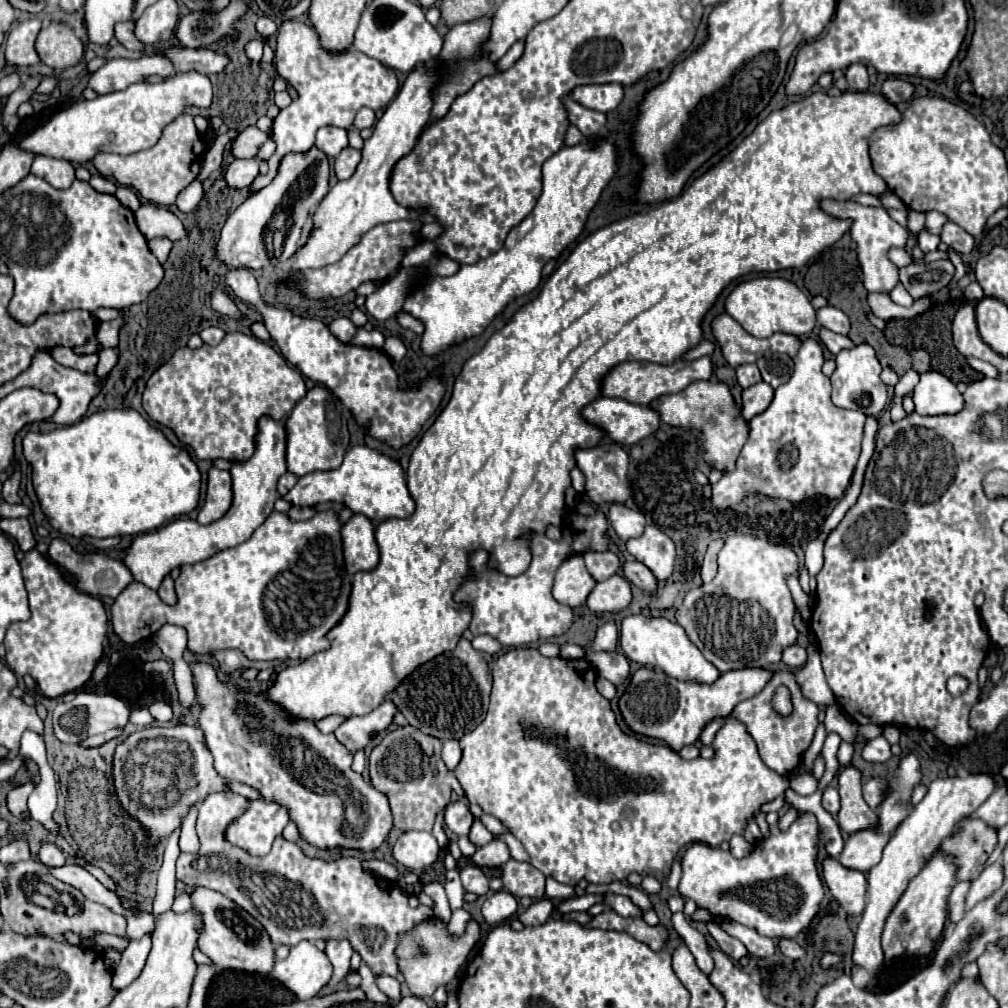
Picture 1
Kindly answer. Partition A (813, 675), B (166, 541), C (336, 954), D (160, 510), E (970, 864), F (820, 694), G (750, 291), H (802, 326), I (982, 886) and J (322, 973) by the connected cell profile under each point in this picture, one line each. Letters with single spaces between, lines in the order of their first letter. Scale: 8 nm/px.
A F
B
C
D
E
G H
I
J

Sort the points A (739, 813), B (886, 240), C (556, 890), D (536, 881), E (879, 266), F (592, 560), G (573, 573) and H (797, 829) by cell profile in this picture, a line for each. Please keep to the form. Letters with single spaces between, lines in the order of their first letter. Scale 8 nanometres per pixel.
A
B E
C
D
F
G
H

